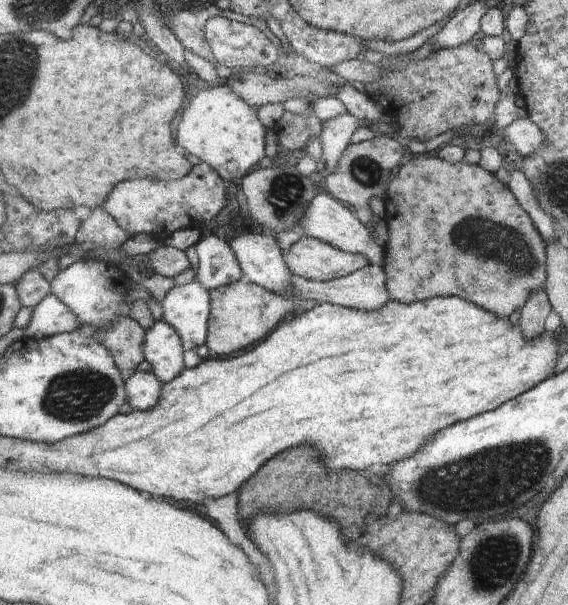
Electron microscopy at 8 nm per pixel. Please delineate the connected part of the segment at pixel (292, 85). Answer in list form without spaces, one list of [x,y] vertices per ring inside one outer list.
[[[242,71],[235,72],[228,80],[228,85],[237,96],[244,98],[254,107],[269,102],[282,103],[289,98],[305,98],[310,101],[333,97],[333,94],[339,90],[339,84],[309,76],[271,78],[263,73],[244,74]]]

